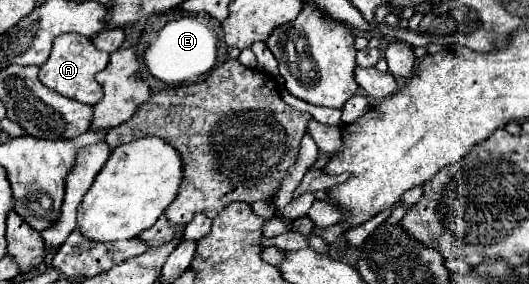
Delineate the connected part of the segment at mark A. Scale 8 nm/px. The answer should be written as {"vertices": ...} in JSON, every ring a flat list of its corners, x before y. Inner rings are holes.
{"vertices":[[62,34,54,40,50,58,40,68,40,80,48,88,74,98,82,104,94,106,102,98,102,86,96,82,96,74,106,68,110,54,98,50,94,42,82,34]]}

